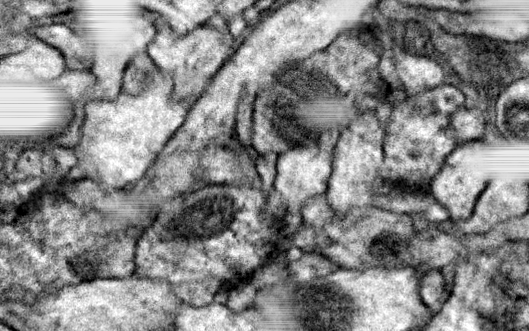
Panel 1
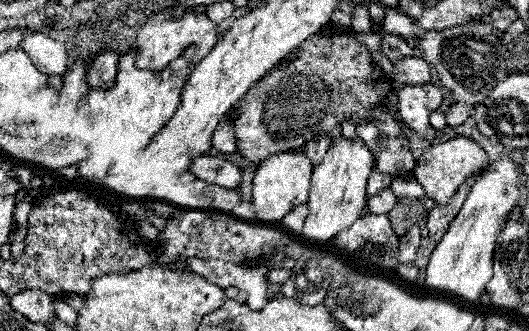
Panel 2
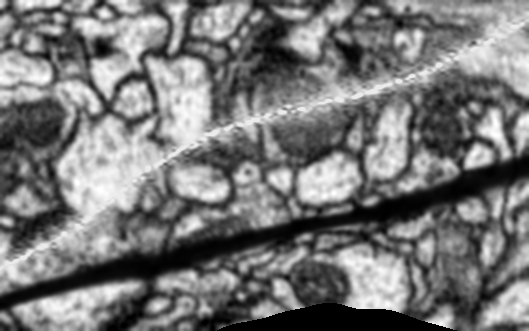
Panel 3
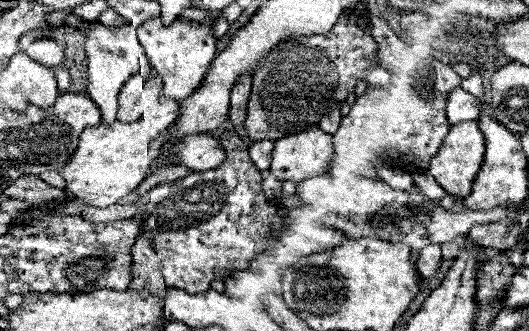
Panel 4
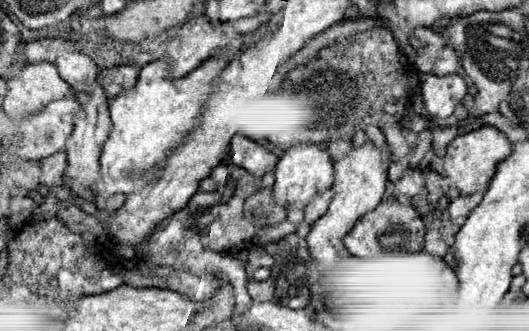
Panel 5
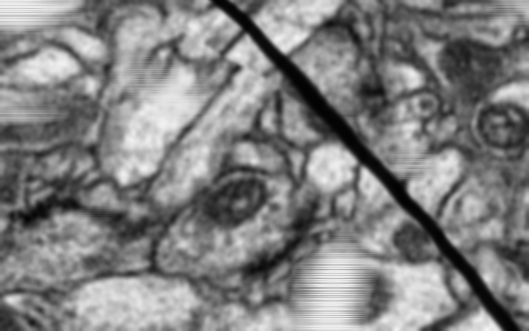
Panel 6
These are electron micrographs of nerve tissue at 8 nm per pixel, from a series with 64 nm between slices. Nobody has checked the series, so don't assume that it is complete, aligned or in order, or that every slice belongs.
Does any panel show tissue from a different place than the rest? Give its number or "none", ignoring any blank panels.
none

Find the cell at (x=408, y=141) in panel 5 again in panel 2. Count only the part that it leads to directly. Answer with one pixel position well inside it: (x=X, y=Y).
(x=368, y=132)

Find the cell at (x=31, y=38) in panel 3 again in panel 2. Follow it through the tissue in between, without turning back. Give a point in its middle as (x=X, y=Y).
(x=51, y=57)

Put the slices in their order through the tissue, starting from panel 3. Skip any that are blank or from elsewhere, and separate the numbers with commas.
3, 4, 1, 6, 2, 5

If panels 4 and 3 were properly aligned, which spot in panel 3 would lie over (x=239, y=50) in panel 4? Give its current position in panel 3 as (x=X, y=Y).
(x=240, y=84)

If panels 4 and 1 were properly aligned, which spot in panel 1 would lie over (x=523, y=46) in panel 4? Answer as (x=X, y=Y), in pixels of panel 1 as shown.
(x=527, y=65)

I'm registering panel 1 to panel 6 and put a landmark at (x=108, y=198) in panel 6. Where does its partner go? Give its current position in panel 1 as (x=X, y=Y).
(x=95, y=195)

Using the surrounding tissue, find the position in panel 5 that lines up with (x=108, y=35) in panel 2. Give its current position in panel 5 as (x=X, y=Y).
(x=130, y=49)

